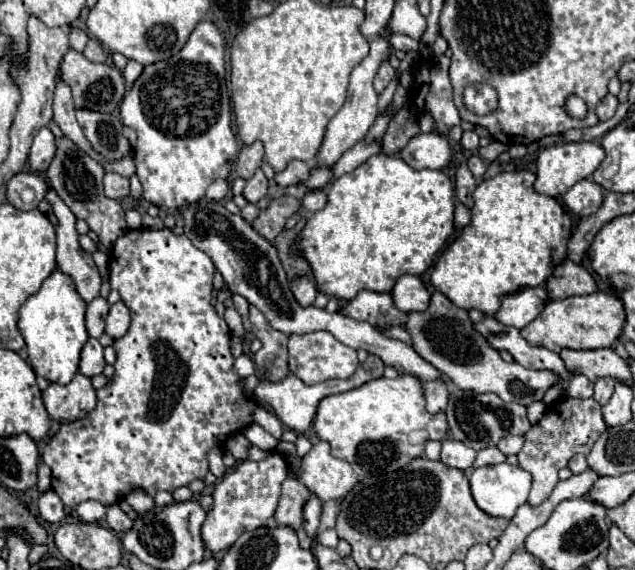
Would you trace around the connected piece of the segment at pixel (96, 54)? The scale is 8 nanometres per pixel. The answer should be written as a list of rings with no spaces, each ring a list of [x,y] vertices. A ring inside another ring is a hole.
[[[96,39],[88,41],[88,45],[84,49],[84,57],[90,59],[90,61],[94,61],[94,63],[104,63],[104,59],[106,59],[106,55],[102,51],[102,45]]]

